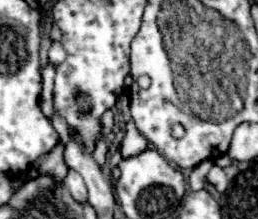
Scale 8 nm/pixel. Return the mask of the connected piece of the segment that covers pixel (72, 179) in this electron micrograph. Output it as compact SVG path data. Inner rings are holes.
M69 171L69 175L65 177L63 185L65 185L65 189L73 195L75 201L79 201L79 203L87 203L87 187L85 187L83 179L79 177L79 173Z

